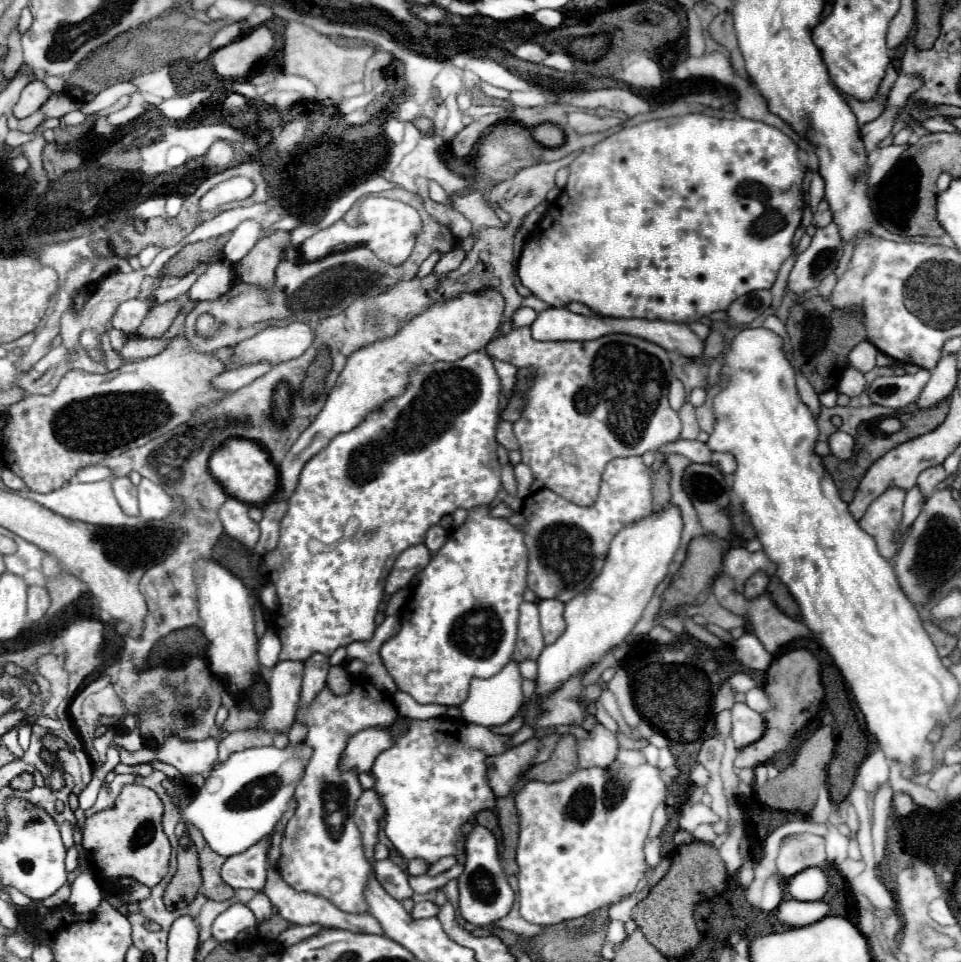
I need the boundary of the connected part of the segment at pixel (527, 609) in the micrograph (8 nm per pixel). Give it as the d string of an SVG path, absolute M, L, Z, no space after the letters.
M523 602L519 616L519 638L513 652L513 660L515 662L523 662L527 658L535 660L543 648L545 642L539 628L539 608L535 602Z

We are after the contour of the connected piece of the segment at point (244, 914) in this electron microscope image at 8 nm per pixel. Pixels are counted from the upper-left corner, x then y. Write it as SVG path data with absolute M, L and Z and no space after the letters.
M233 904L229 906L221 916L217 916L217 920L213 922L213 938L221 944L221 942L231 942L237 938L239 932L247 930L247 928L255 928L257 926L257 918L253 916L251 908L247 904Z

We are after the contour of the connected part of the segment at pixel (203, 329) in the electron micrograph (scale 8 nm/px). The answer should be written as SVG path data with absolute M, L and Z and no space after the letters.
M201 316L199 320L197 320L197 332L199 334L203 334L203 336L209 336L209 334L213 334L215 332L215 328L217 328L217 324L215 324L215 320L213 320L213 316Z

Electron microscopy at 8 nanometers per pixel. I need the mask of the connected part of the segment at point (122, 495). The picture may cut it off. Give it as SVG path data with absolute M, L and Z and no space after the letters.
M117 476L111 480L111 484L113 484L115 498L117 498L119 506L123 508L123 512L129 516L137 516L139 514L139 510L137 510L137 488L131 484L131 480L127 476Z

